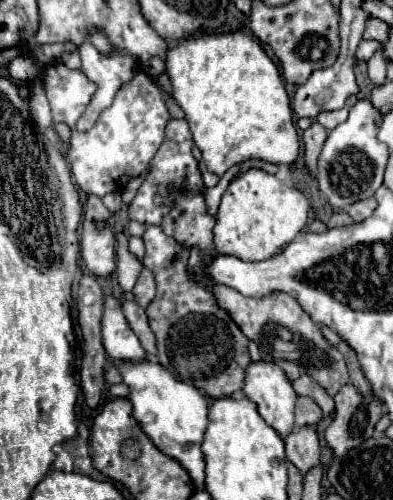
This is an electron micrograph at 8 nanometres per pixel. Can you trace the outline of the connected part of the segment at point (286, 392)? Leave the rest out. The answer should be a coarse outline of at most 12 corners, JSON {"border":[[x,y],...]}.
{"border":[[251,362],[243,394],[285,438],[297,394],[273,362]]}

